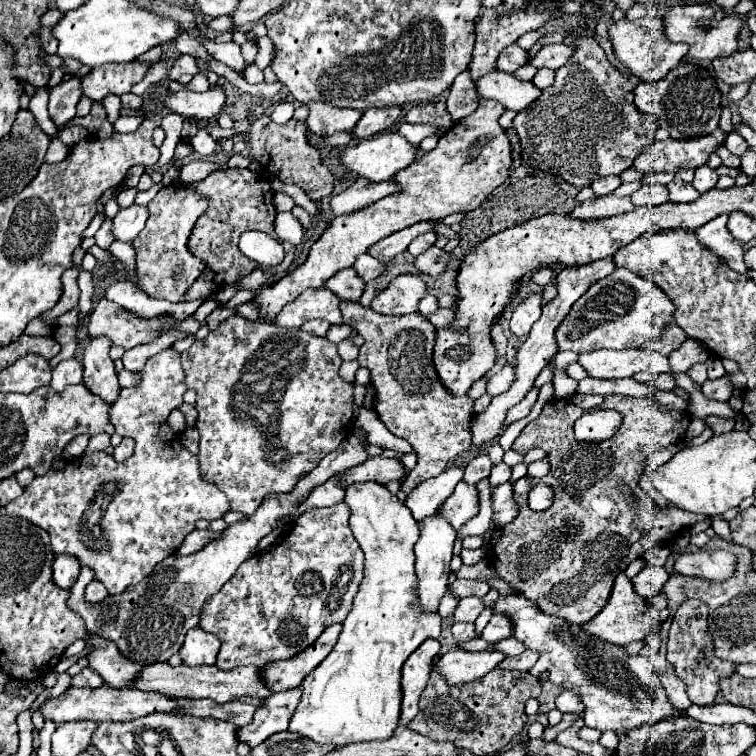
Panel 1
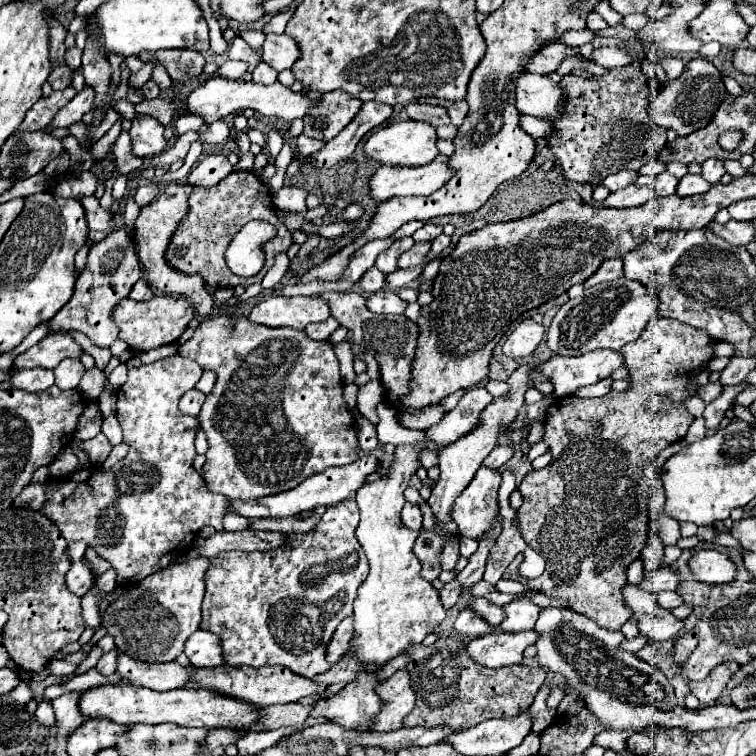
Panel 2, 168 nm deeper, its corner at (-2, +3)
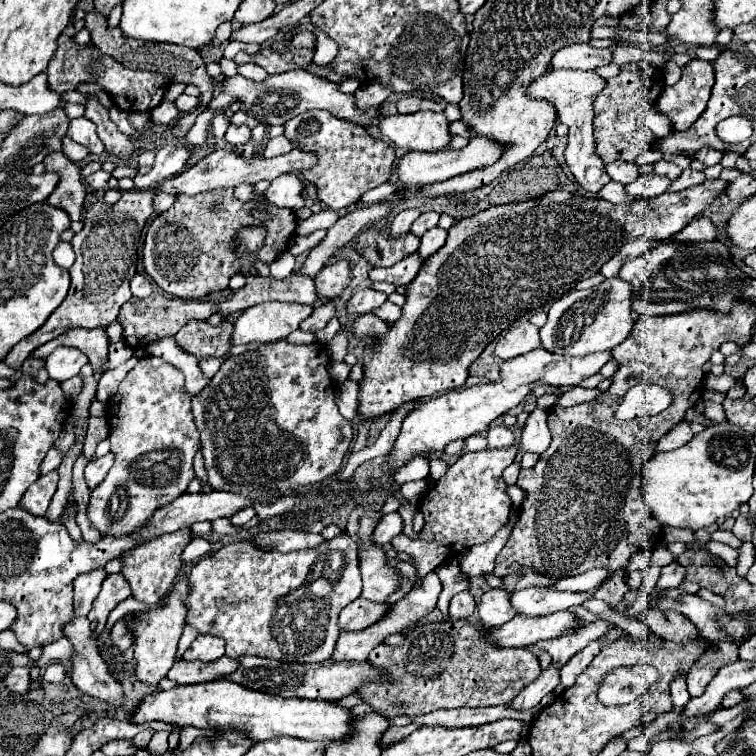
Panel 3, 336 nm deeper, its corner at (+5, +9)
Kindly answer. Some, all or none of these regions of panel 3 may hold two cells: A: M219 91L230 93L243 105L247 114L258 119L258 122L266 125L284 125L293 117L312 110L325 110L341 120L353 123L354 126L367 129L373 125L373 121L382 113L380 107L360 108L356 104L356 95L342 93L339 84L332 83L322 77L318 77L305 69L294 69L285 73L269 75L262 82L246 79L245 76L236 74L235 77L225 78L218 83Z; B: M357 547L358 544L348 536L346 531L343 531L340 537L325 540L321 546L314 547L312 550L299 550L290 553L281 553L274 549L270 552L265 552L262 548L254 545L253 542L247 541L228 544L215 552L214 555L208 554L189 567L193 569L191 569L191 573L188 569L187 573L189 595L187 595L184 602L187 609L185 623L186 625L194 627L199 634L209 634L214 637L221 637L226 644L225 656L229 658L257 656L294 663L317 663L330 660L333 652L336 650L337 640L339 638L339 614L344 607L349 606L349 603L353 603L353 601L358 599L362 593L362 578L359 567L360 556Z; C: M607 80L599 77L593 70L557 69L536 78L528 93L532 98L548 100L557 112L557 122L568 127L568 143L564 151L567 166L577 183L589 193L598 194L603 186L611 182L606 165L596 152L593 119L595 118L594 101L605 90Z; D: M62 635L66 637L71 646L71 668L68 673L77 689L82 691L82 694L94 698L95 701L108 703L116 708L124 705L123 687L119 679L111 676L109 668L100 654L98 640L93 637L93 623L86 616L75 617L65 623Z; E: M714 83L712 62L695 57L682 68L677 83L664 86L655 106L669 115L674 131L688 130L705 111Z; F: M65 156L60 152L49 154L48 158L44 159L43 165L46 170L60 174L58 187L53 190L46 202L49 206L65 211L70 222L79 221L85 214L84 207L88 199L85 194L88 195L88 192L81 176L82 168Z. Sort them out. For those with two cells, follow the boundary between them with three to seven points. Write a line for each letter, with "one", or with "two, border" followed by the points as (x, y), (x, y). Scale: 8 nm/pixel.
A: one
B: one
C: one
D: one
E: one
F: one

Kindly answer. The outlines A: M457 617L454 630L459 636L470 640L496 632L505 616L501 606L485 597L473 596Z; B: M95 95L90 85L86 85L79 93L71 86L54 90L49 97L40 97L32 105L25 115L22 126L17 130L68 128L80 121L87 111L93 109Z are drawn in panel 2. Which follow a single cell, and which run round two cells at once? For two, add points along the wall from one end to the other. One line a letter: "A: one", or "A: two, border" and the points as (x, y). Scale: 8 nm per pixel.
A: two, border (465, 608), (468, 608), (496, 627)
B: two, border (76, 93), (51, 119), (48, 127)

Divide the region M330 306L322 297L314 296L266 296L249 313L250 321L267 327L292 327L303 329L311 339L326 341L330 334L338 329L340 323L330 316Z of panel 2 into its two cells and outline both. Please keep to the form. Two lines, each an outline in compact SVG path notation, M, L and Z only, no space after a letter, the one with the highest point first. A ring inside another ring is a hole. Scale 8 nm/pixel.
M266 296L249 313L250 321L267 327L305 329L309 323L330 317L330 306L322 297Z
M330 316L325 321L309 323L303 331L315 341L326 341L329 339L330 334L338 327L341 327L340 323Z

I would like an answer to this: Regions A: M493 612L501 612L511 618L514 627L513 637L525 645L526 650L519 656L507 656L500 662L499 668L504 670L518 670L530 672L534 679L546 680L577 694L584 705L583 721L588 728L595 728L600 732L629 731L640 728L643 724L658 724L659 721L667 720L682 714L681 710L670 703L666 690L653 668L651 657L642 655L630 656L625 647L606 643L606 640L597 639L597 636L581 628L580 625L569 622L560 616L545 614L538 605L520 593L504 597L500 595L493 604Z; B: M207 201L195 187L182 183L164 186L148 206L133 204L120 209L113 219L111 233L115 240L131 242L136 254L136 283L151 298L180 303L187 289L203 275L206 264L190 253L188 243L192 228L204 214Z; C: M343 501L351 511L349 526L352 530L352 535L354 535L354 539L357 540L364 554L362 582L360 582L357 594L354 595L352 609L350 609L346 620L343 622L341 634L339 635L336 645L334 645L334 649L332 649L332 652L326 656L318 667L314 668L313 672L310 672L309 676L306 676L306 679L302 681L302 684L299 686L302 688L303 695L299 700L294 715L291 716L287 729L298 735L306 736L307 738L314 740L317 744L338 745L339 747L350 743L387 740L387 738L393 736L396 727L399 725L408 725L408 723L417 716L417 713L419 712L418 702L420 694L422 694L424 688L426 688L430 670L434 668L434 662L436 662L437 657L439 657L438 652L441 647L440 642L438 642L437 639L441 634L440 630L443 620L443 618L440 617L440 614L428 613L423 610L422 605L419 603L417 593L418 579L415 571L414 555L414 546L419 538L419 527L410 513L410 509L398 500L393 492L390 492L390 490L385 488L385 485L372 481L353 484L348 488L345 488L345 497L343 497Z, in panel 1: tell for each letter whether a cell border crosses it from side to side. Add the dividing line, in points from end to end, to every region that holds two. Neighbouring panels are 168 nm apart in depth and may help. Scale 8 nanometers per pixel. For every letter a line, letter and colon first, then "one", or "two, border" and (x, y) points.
A: two, border (526, 649), (533, 649), (538, 654), (537, 663), (529, 671)
B: two, border (147, 206), (148, 214), (144, 227), (131, 242)
C: two, border (436, 639), (426, 639), (401, 666), (399, 724)

